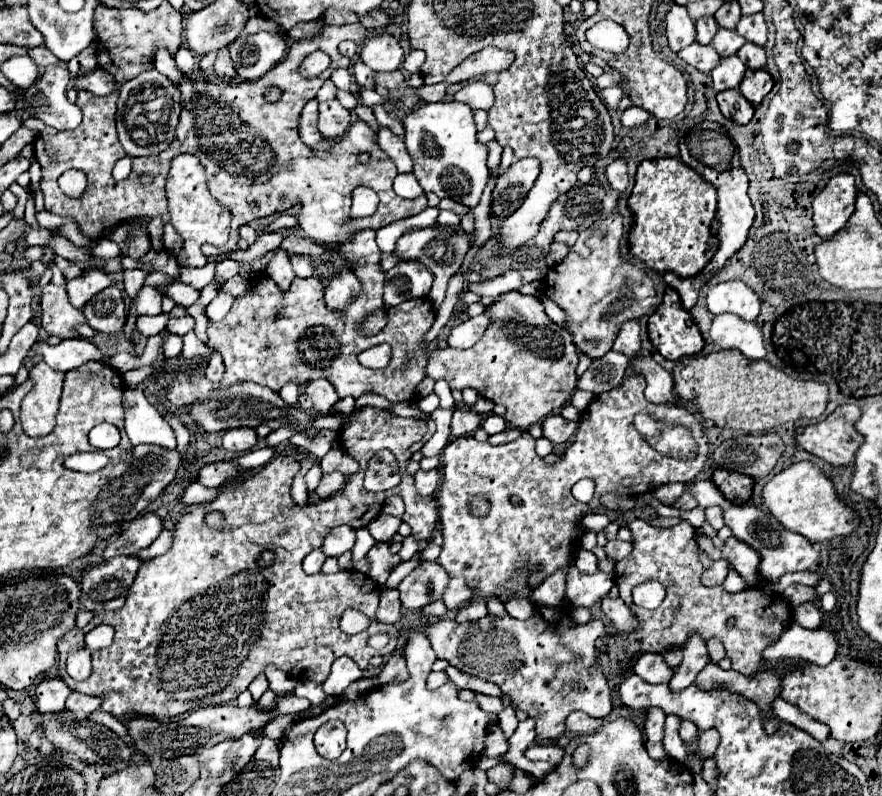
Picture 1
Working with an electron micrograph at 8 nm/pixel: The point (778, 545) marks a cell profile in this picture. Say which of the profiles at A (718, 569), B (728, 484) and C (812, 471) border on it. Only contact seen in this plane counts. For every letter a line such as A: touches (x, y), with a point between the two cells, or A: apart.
A: apart
B: touches (724, 494)
C: touches (786, 527)

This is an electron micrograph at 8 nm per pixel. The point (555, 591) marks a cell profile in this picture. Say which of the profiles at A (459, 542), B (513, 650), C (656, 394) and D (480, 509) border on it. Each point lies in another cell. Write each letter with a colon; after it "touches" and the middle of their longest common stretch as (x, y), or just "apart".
A: touches (549, 575)
B: touches (550, 604)
C: apart
D: apart

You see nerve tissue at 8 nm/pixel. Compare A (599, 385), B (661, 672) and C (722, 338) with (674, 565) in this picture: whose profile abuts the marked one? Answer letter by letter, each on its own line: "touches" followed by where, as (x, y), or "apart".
A: apart
B: touches (631, 664)
C: apart

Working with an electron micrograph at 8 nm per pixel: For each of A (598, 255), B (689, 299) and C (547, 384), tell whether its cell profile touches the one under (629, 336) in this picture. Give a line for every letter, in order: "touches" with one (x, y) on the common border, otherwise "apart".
A: touches (620, 330)
B: apart
C: apart

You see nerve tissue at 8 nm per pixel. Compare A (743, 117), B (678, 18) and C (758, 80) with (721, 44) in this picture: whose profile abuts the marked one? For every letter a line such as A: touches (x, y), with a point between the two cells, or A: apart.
A: apart
B: apart
C: apart

